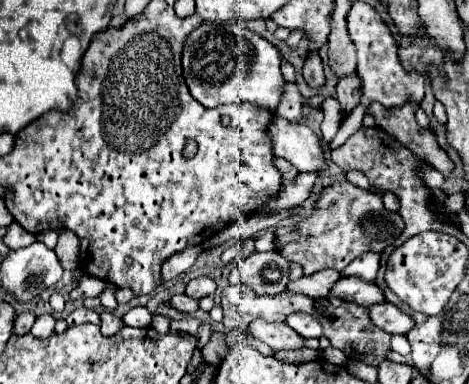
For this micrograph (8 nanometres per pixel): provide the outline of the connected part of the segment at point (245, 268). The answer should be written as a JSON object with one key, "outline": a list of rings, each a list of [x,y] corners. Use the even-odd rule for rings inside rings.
{"outline":[[[278,251],[252,253],[230,273],[230,283],[248,285],[258,295],[276,295],[286,291],[290,263]]]}

